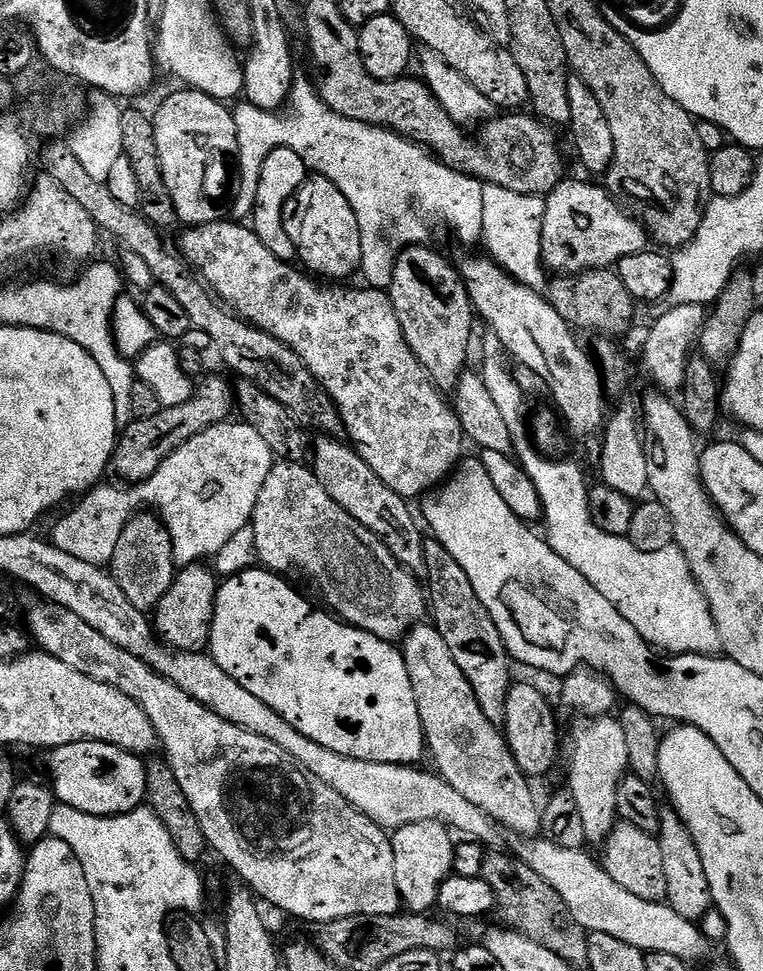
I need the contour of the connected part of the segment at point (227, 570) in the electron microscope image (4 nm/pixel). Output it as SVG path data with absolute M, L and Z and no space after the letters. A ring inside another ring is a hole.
M243 422L232 423L212 425L194 438L190 438L190 442L178 446L178 450L174 450L170 458L163 460L156 468L156 473L142 484L102 482L96 485L79 501L81 504L73 512L66 513L53 526L50 543L58 546L58 550L66 550L66 554L71 554L82 562L101 566L111 565L114 546L118 546L118 538L122 530L137 512L145 508L155 510L163 520L172 539L174 546L172 557L177 565L199 564L207 561L209 559L207 556L217 555L214 568L224 578L253 567L257 563L257 543L254 542L254 532L249 525L252 523L258 494L262 494L262 485L266 483L266 474L270 474L272 469L274 457L270 446L266 446L266 441L256 430Z

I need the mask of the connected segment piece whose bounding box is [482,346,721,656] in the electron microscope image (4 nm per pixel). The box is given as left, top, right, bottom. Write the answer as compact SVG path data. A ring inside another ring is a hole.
M499 346L493 348L493 352L485 358L484 369L482 369L486 390L490 390L494 403L498 405L498 411L509 426L515 459L530 478L530 482L534 482L534 490L538 490L538 498L544 507L542 524L548 527L548 532L546 531L548 545L555 550L558 558L566 558L566 562L570 562L570 566L574 566L574 570L578 570L578 574L582 574L582 578L586 578L586 582L590 582L590 586L594 586L594 590L598 590L598 594L602 594L602 598L606 598L606 602L610 602L610 606L614 606L618 610L618 614L622 614L622 618L626 618L626 622L630 622L630 626L634 626L634 630L638 630L638 634L642 634L642 638L647 644L651 644L653 649L664 654L678 656L686 654L717 655L721 651L718 626L714 626L710 606L706 602L702 590L696 585L696 580L690 574L690 566L686 562L682 550L673 546L657 552L643 552L635 548L628 541L627 536L615 536L598 530L594 518L590 518L590 502L588 501L590 484L589 481L584 481L583 470L578 465L564 460L565 458L544 455L533 444L526 416L524 420L526 398L522 394L522 390L518 390L518 382L514 382L510 357L503 348Z

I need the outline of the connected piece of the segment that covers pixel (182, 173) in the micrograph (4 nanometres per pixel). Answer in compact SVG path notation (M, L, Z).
M180 90L184 92L172 92L156 108L156 116L151 117L154 126L154 142L158 142L158 162L162 162L162 178L166 178L166 190L170 198L174 198L174 210L178 214L180 224L184 226L195 226L198 224L213 224L219 220L225 219L229 215L232 203L235 201L237 184L240 182L240 164L238 133L235 129L235 118L233 109L225 101L215 100L210 94L197 92L195 90Z

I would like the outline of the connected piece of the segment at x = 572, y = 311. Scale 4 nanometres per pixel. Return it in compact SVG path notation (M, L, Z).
M591 268L575 276L560 276L552 285L547 285L546 299L562 314L562 318L573 329L585 328L588 332L605 332L605 337L623 337L632 328L636 319L637 301L633 300L630 290L622 286L622 278L614 270Z

